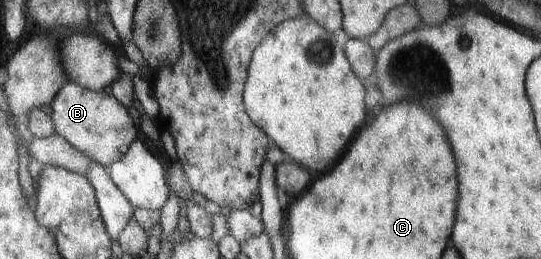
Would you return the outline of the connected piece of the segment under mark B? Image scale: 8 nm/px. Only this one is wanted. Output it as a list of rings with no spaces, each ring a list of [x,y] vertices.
[[[69,81],[52,105],[52,117],[57,131],[77,147],[108,168],[121,161],[139,141],[139,122],[133,110],[129,109],[114,94],[81,87]]]

